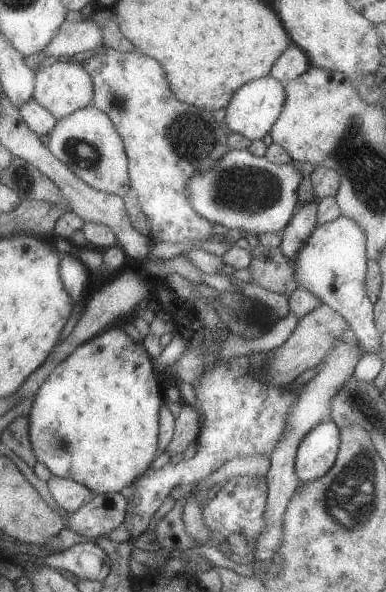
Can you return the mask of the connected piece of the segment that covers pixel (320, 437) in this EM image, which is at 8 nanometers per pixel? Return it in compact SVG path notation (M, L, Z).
M330 421L318 423L301 438L294 458L294 474L300 483L312 482L332 468L339 436L339 428Z

